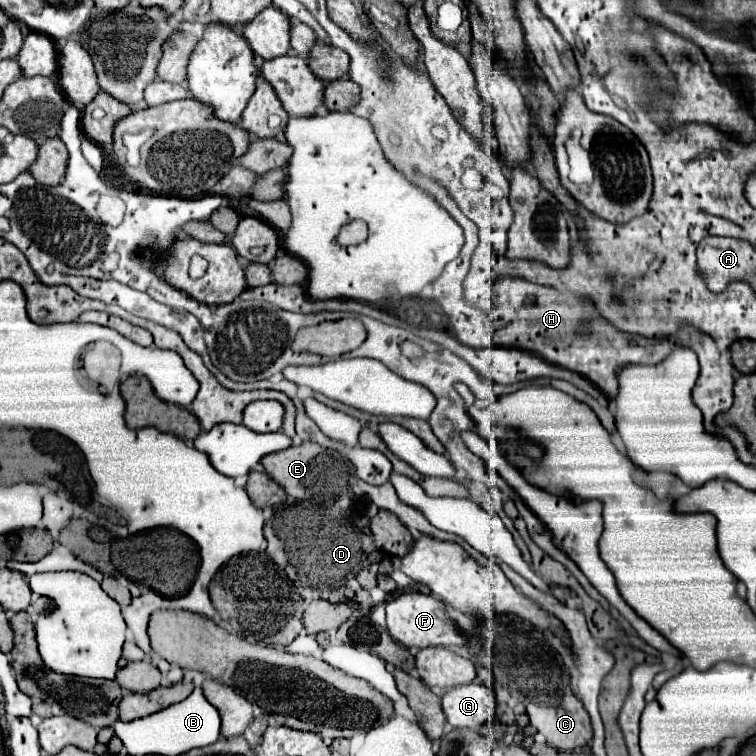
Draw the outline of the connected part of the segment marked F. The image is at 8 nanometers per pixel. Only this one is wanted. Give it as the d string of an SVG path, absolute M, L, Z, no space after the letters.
M400 593L394 595L390 601L386 601L386 621L388 621L388 633L396 643L402 647L464 647L468 641L456 627L456 623L450 619L450 615L444 609L444 603L422 593Z

